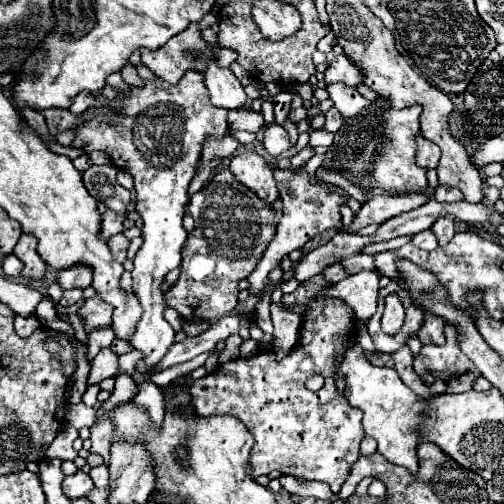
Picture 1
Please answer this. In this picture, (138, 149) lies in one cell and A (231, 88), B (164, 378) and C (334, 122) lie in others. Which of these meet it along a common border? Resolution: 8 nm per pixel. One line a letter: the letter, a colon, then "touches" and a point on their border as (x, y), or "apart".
A: touches (209, 95)
B: touches (154, 381)
C: apart

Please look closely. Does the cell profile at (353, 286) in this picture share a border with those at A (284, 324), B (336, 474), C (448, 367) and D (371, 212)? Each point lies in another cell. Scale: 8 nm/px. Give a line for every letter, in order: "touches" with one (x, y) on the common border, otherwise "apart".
A: apart
B: touches (338, 299)
C: apart
D: apart

